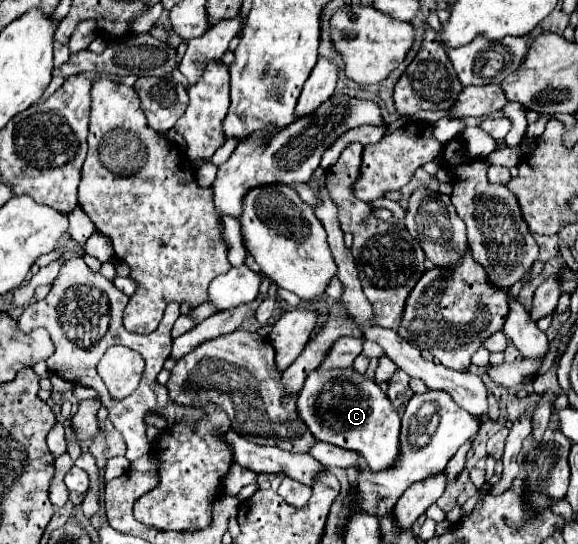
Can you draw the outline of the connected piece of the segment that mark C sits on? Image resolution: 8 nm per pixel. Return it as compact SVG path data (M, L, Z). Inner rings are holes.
M351 367L333 369L325 373L311 371L299 393L297 405L299 415L309 425L309 431L317 437L317 441L325 441L361 453L363 461L367 461L367 465L375 473L395 467L401 455L401 417L397 415L387 395L367 375L355 373Z

